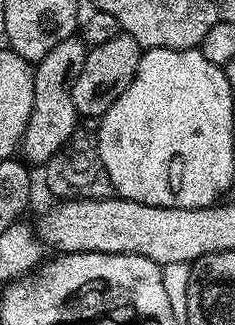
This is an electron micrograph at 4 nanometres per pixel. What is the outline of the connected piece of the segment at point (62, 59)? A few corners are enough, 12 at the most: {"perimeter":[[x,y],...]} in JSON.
{"perimeter":[[81,38],[60,41],[34,67],[32,117],[20,148],[45,165],[79,126],[72,85]]}

